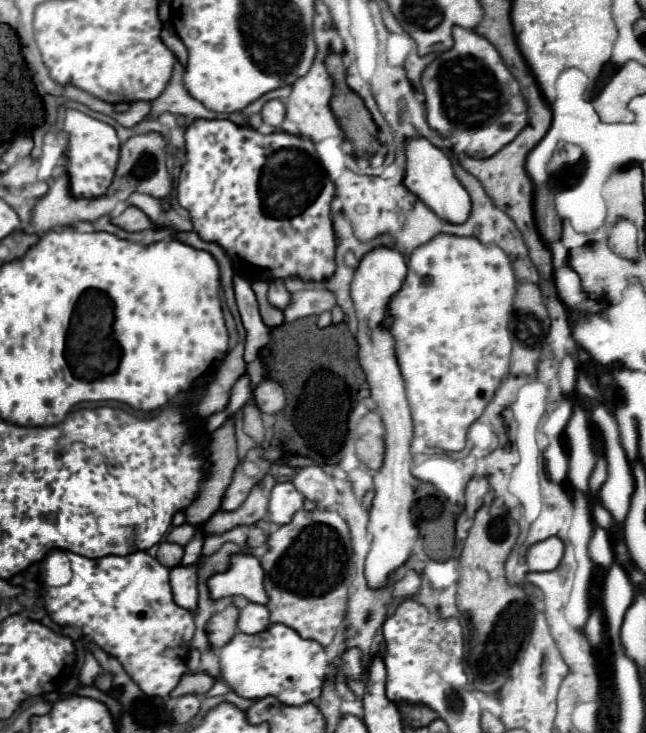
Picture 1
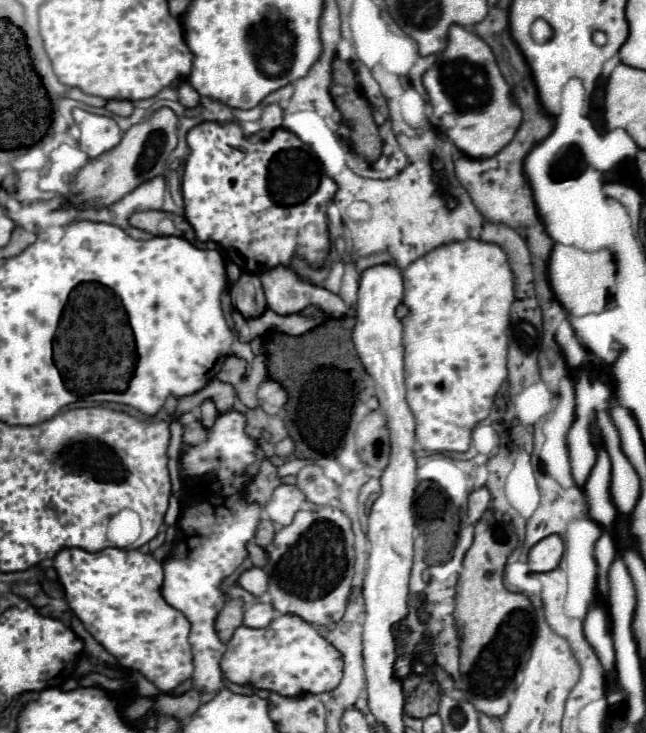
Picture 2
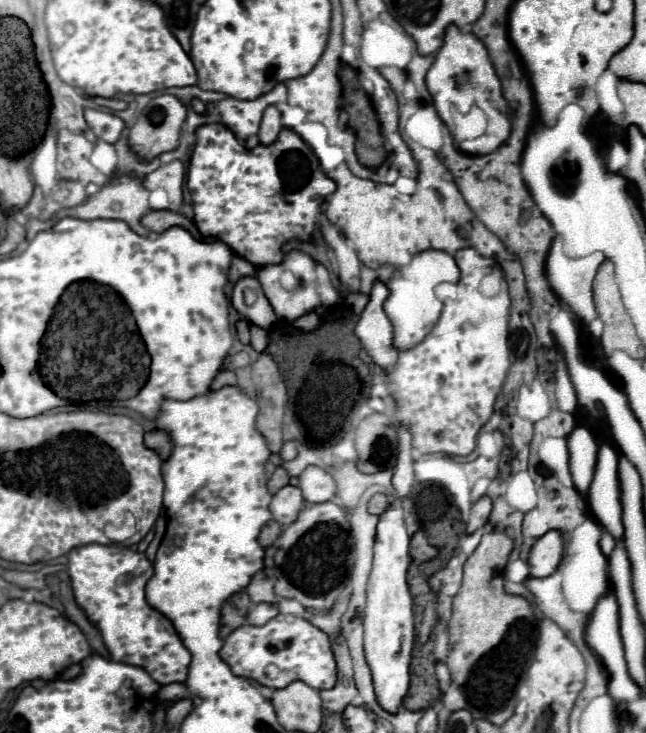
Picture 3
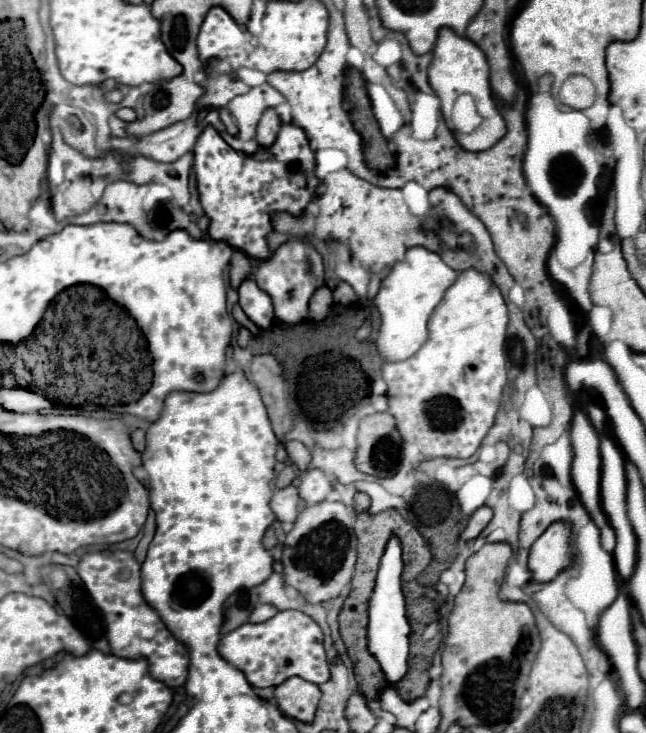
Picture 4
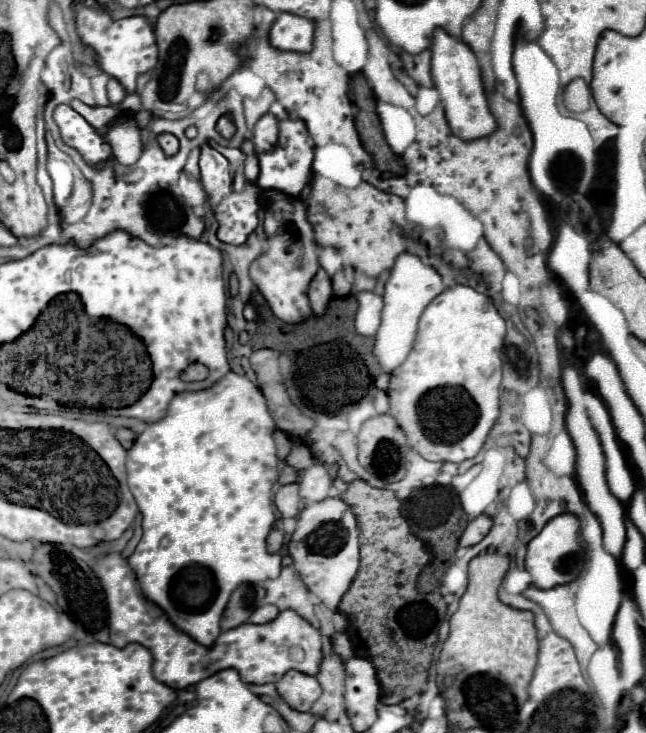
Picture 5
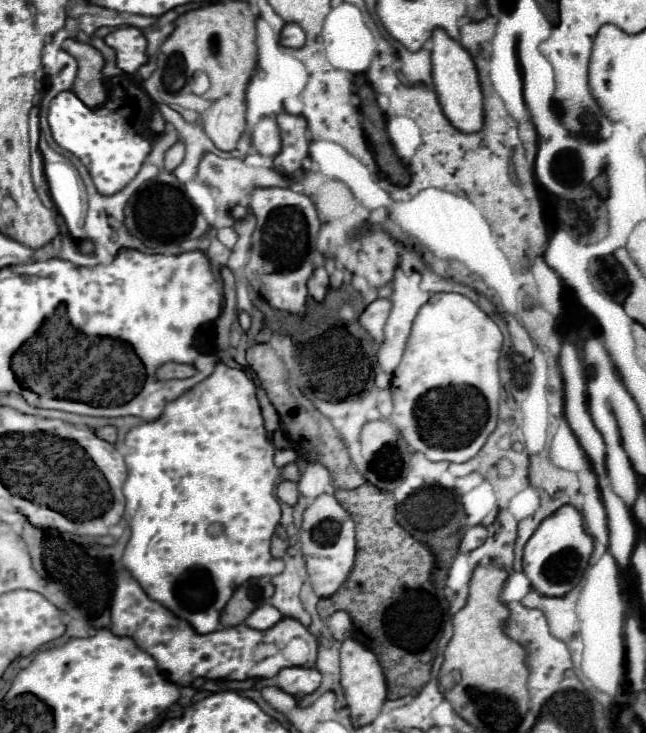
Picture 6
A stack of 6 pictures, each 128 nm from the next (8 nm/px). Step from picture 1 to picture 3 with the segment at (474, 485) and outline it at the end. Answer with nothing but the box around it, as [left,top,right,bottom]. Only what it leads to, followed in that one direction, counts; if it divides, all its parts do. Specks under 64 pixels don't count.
[466,496,492,534]

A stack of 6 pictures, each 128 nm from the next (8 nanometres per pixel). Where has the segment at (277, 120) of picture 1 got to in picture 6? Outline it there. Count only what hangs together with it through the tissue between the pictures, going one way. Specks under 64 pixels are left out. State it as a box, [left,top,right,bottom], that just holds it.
[252,118,280,158]

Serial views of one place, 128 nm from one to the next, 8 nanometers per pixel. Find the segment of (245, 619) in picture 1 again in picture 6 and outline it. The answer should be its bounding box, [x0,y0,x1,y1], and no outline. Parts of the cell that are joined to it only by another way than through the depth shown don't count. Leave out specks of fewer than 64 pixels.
[246,604,282,630]

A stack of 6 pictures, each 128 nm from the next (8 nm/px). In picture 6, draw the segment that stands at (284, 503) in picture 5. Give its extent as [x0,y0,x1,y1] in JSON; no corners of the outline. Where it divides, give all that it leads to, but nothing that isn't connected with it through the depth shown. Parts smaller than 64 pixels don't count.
[276,480,300,506]

